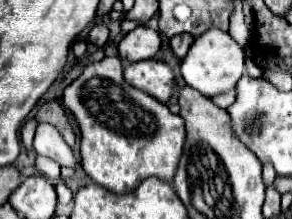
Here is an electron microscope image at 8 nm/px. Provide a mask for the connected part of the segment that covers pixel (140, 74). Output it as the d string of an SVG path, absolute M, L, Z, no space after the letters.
M153 59L127 65L123 71L123 77L131 87L149 93L161 103L169 101L173 85L175 85L171 67L167 67L161 61L153 61Z

